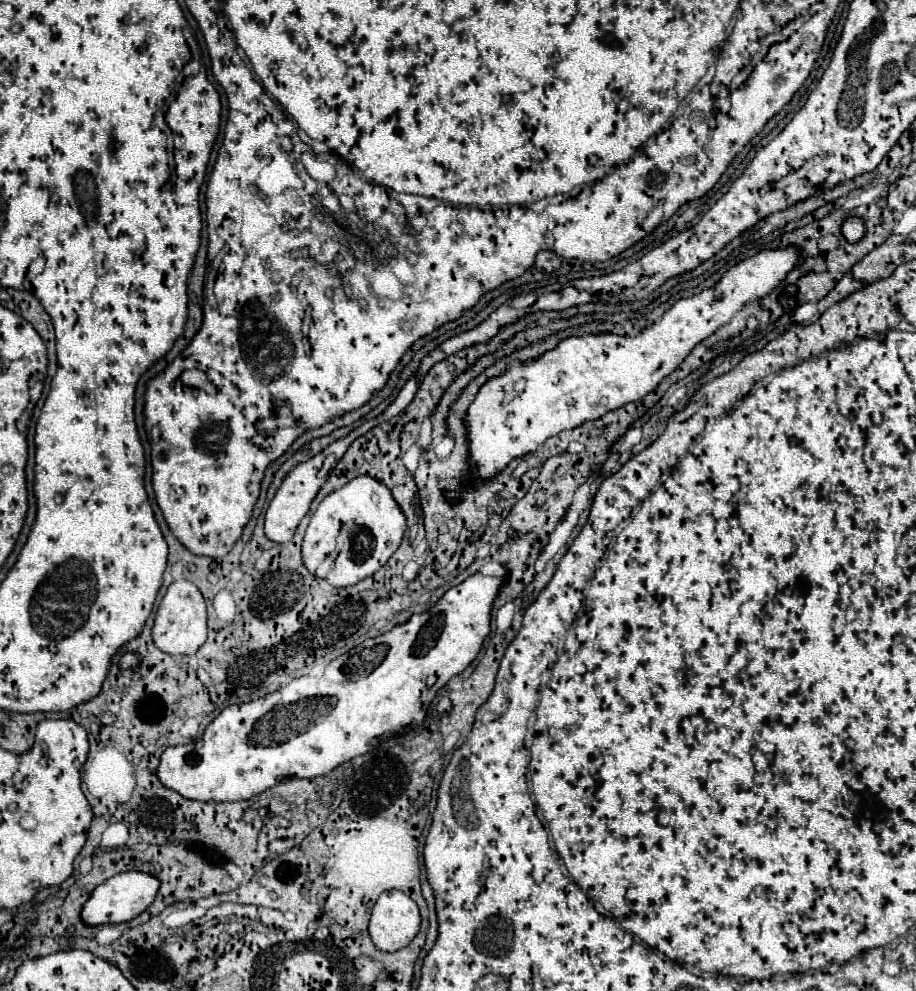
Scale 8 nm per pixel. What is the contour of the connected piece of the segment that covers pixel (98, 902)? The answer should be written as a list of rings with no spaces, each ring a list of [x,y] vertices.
[[[120,873],[92,891],[90,899],[82,907],[80,919],[84,921],[84,925],[90,927],[104,923],[126,923],[134,919],[138,913],[142,913],[154,901],[158,885],[160,883],[156,881],[156,877],[148,877],[148,873]]]

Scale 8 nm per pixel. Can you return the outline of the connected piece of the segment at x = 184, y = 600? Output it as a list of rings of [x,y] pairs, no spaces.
[[[186,579],[174,581],[160,601],[152,627],[154,645],[170,655],[192,655],[206,641],[206,601],[198,587]]]

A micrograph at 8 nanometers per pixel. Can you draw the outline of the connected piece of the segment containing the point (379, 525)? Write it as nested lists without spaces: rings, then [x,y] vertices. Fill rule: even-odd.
[[[356,477],[332,491],[314,511],[302,543],[302,561],[316,579],[350,587],[374,575],[390,559],[404,531],[406,519],[388,487],[372,477]]]

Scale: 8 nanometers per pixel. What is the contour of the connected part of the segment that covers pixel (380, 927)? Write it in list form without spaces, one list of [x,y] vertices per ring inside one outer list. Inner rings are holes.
[[[384,891],[372,909],[368,931],[378,951],[398,951],[420,931],[420,911],[408,895]]]

